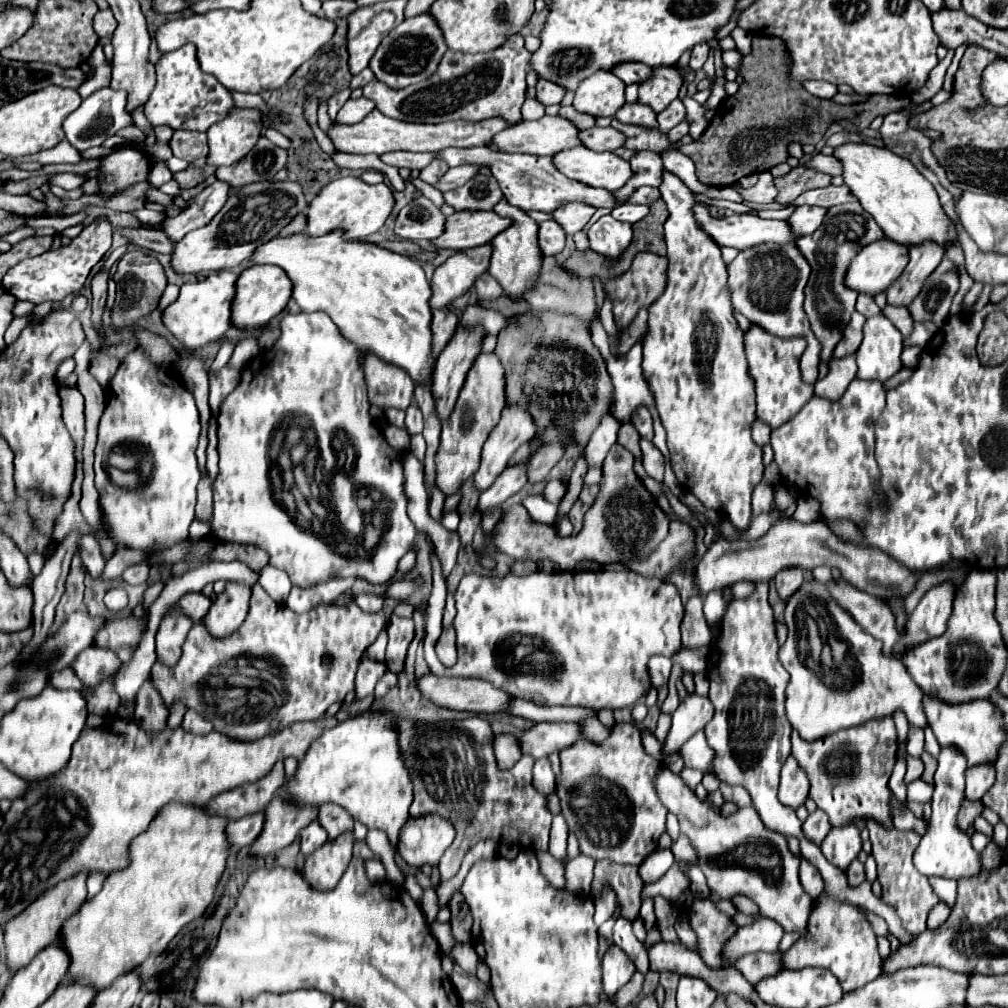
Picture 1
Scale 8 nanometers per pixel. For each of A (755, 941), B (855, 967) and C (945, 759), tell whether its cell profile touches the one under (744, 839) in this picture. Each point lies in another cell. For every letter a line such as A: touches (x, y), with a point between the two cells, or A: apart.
A: touches (774, 920)
B: touches (807, 924)
C: apart

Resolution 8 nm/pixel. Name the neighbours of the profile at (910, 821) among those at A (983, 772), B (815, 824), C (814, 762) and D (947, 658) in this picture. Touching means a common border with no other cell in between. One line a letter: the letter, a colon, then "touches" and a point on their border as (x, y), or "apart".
A: apart
B: apart
C: touches (891, 808)
D: apart

